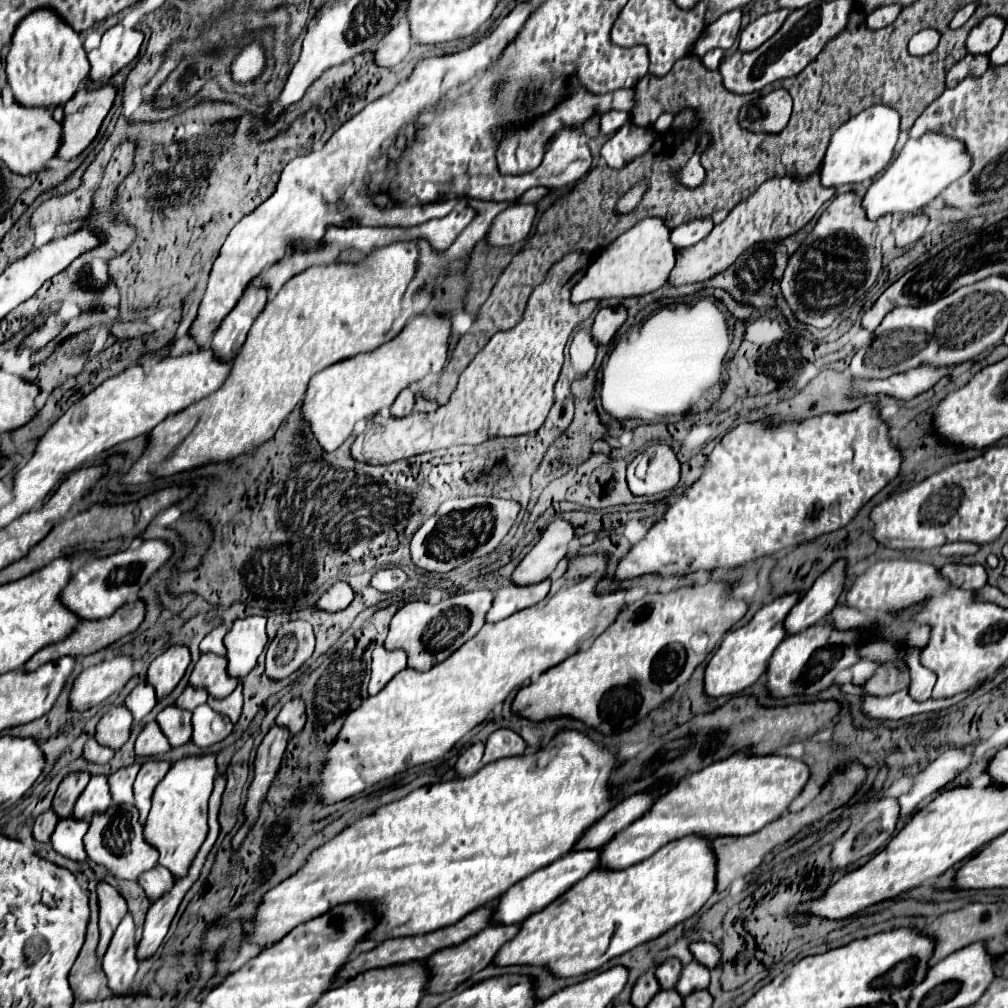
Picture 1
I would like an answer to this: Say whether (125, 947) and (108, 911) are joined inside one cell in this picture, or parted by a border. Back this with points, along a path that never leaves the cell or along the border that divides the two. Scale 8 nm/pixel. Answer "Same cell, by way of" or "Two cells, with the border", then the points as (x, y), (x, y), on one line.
Two cells, with the border (101, 962), (102, 957), (105, 957), (106, 949), (109, 947), (115, 930), (117, 930), (120, 921), (128, 913)

